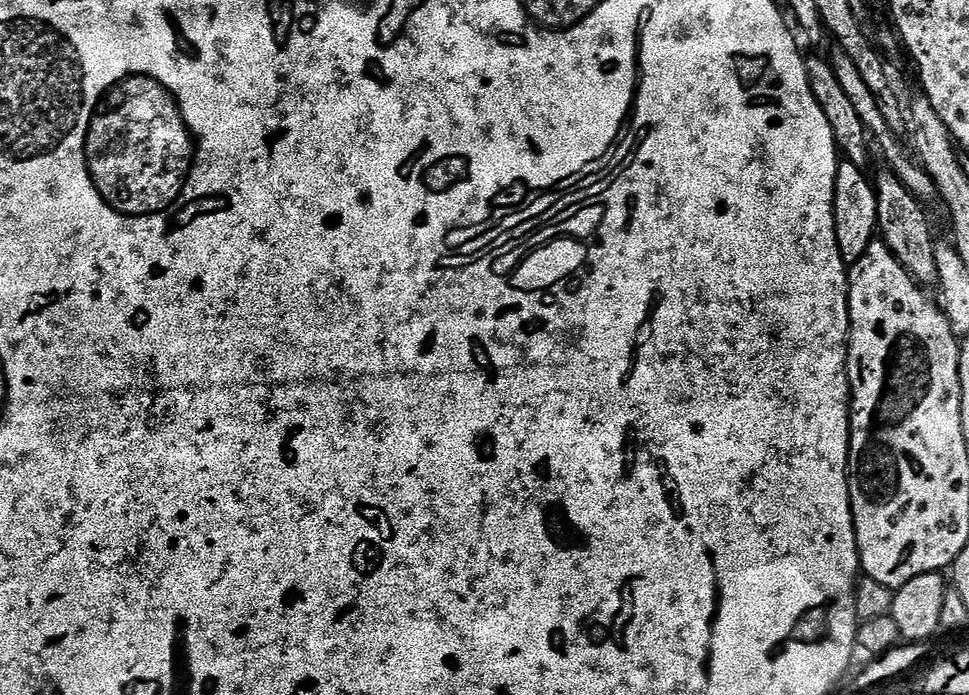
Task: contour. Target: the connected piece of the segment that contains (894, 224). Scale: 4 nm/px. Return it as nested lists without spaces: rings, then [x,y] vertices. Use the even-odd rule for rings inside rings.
[[[880,166],[874,175],[874,187],[876,189],[876,201],[878,202],[878,218],[876,226],[879,239],[891,250],[894,258],[916,280],[916,283],[925,289],[932,290],[939,285],[938,258],[936,257],[937,237],[932,237],[932,224],[924,213],[925,205],[897,176],[891,168]]]

